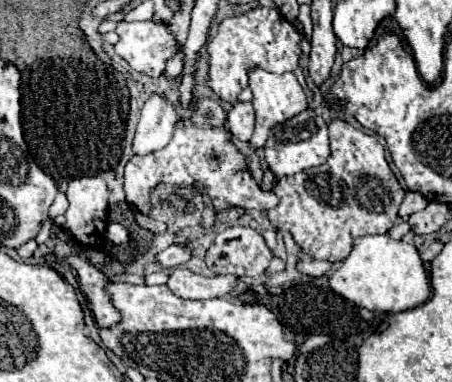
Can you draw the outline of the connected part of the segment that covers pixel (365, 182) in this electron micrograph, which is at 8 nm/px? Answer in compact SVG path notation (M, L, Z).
M334 119L330 123L330 149L332 155L324 165L292 177L276 177L272 191L280 203L268 211L268 221L272 227L288 231L304 253L338 263L350 255L354 239L370 233L388 233L398 219L398 207L406 191L390 171L384 147L376 137Z

